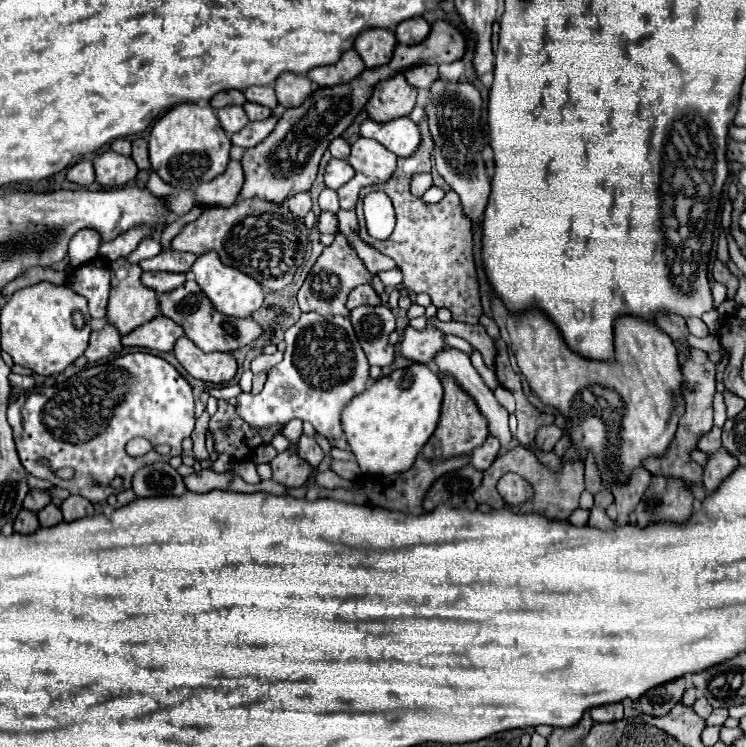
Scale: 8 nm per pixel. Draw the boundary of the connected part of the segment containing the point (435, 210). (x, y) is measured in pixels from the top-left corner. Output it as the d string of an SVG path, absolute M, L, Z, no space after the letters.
M421 120L417 126L421 132L421 144L415 150L415 154L411 154L407 158L397 158L395 174L385 184L371 186L373 190L383 190L393 200L395 210L399 210L397 226L395 226L393 234L387 240L375 240L367 234L365 222L363 222L363 200L359 198L357 200L359 236L363 242L373 246L375 250L379 250L385 256L395 260L397 267L403 272L403 286L409 292L429 294L433 304L437 308L451 310L453 320L455 320L455 322L453 320L441 322L437 317L433 317L428 319L429 323L437 326L439 330L443 330L445 334L455 334L455 336L467 340L483 356L483 362L487 364L487 368L493 368L493 364L495 364L493 340L485 332L485 328L481 324L477 324L483 314L483 306L481 306L481 298L479 298L477 268L475 268L475 260L473 260L473 234L471 234L471 222L467 222L467 218L463 216L463 212L459 208L459 196L455 192L447 192L439 204L423 204L421 198L415 198L409 192L411 176L417 172L431 170L433 142L431 142L431 136L427 130L427 122Z

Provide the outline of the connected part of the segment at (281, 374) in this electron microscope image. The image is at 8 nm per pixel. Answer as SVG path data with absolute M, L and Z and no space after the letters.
M317 312L301 314L301 318L285 332L285 358L271 368L267 382L259 394L241 394L237 414L251 422L253 426L271 426L271 424L287 424L291 418L301 418L313 424L313 428L327 436L327 438L339 438L343 434L341 430L341 410L343 406L355 396L365 390L369 380L369 364L367 358L359 346L359 340L353 332L349 316L321 316Z

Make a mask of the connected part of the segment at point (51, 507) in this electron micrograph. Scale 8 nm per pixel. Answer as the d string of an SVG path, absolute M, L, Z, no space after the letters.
M47 504L43 510L39 510L39 512L37 512L37 516L39 516L41 526L53 526L53 524L63 522L61 510L59 510L55 504Z

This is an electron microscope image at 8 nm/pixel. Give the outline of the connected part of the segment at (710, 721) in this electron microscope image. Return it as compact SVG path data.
M727 708L714 709L711 715L706 719L706 726L723 725L729 717Z

